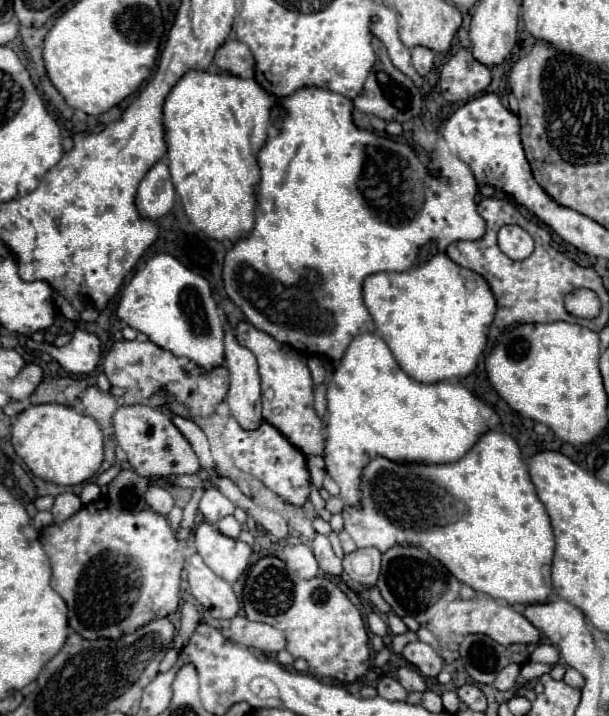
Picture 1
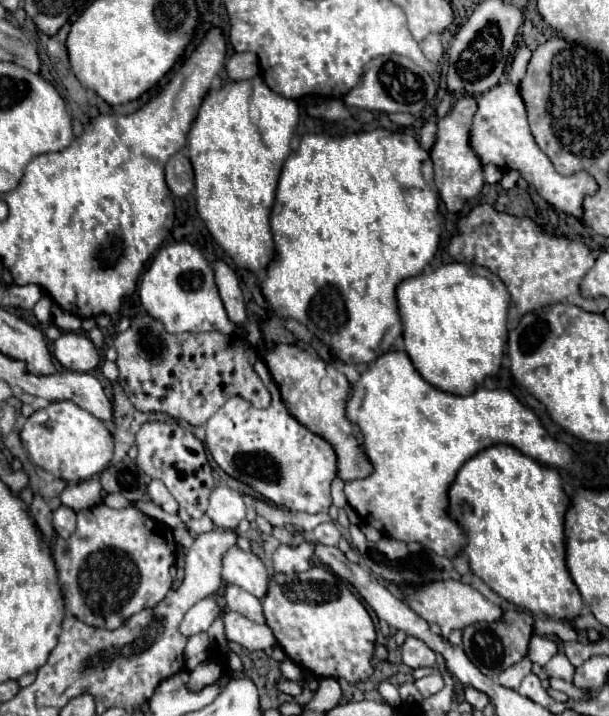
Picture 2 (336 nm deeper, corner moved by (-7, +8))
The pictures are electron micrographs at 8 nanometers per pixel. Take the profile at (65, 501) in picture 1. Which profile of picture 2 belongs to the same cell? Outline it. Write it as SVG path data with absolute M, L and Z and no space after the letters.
M65 506L55 510L53 512L53 528L61 538L69 538L75 530L75 512Z

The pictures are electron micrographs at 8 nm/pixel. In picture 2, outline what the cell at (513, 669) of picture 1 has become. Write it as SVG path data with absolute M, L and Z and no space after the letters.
M523 658L521 662L513 664L511 668L503 670L503 672L499 674L499 684L505 686L505 688L517 690L519 684L521 684L521 680L523 680L529 672L531 672L531 660L529 660L529 658Z

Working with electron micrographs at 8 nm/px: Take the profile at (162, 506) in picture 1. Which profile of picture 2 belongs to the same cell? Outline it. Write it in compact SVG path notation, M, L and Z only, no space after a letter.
M151 480L151 484L147 486L147 494L149 494L149 498L151 498L157 506L161 506L165 512L177 514L177 502L175 502L175 498L169 494L169 490L165 488L163 482Z

